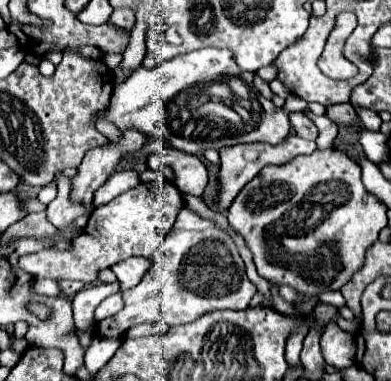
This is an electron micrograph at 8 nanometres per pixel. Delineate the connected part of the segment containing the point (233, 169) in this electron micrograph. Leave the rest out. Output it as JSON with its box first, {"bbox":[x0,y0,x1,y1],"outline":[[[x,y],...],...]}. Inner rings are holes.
{"bbox":[218,135,316,213],"outline":[[[288,135],[288,139],[284,139],[278,145],[270,145],[270,143],[242,143],[242,145],[234,145],[234,147],[226,147],[220,151],[220,173],[218,173],[218,181],[220,181],[220,211],[226,213],[226,209],[230,207],[230,203],[234,201],[234,197],[240,193],[240,189],[252,181],[262,167],[266,165],[284,165],[290,159],[298,157],[298,155],[308,155],[310,151],[316,149],[314,141],[306,141],[298,135]]]}

